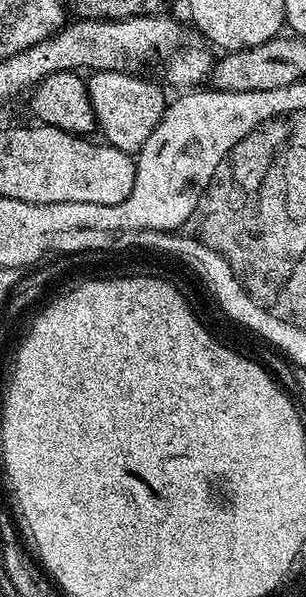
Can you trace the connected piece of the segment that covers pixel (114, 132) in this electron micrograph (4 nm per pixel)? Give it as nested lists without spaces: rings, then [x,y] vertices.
[[[97,70],[86,78],[96,124],[99,133],[104,133],[103,141],[131,155],[143,151],[146,140],[150,140],[150,132],[158,128],[166,109],[165,87],[159,81],[151,82],[140,76],[139,73],[122,70]]]

